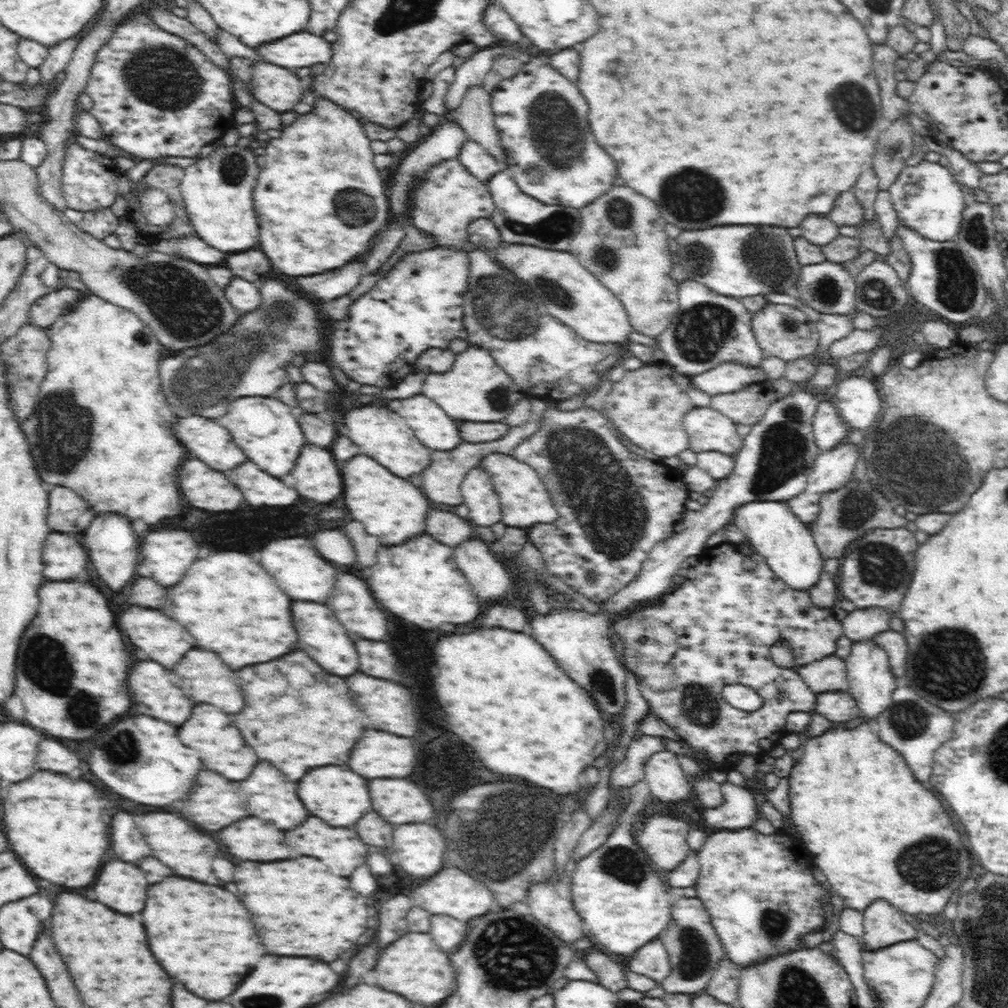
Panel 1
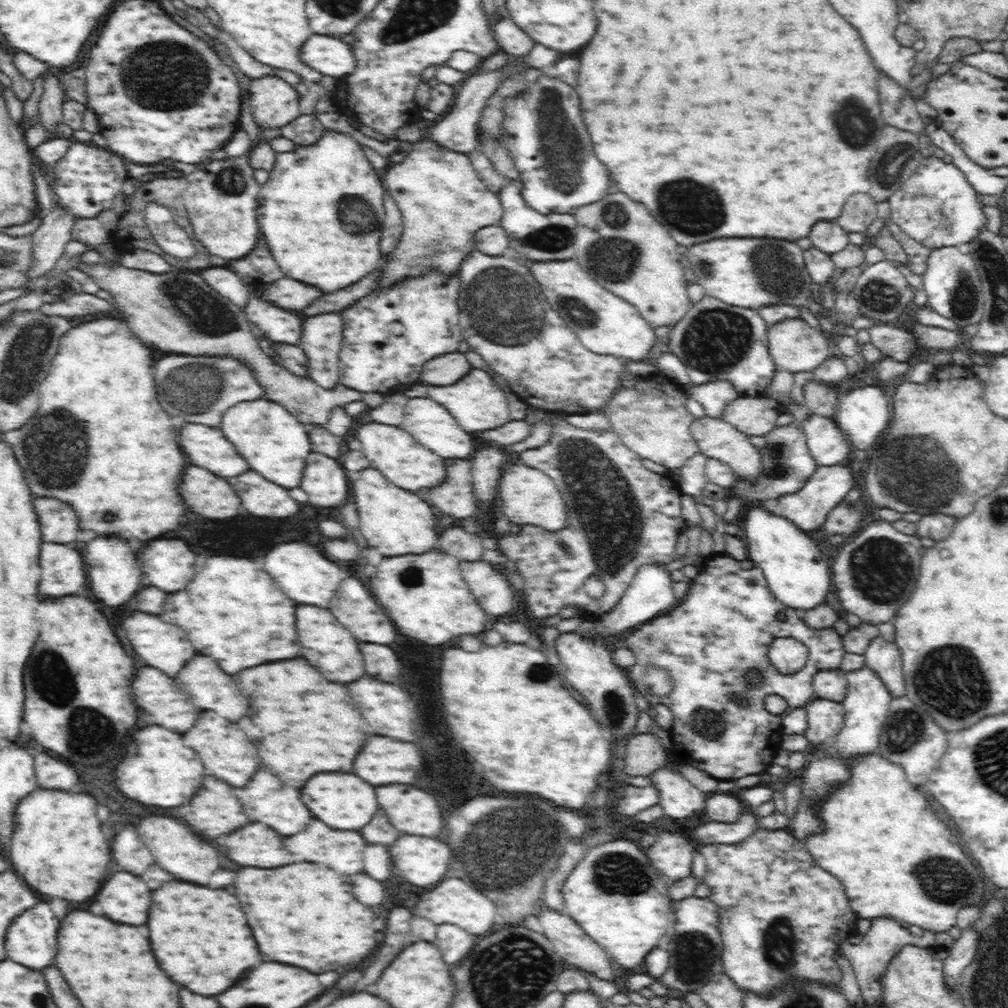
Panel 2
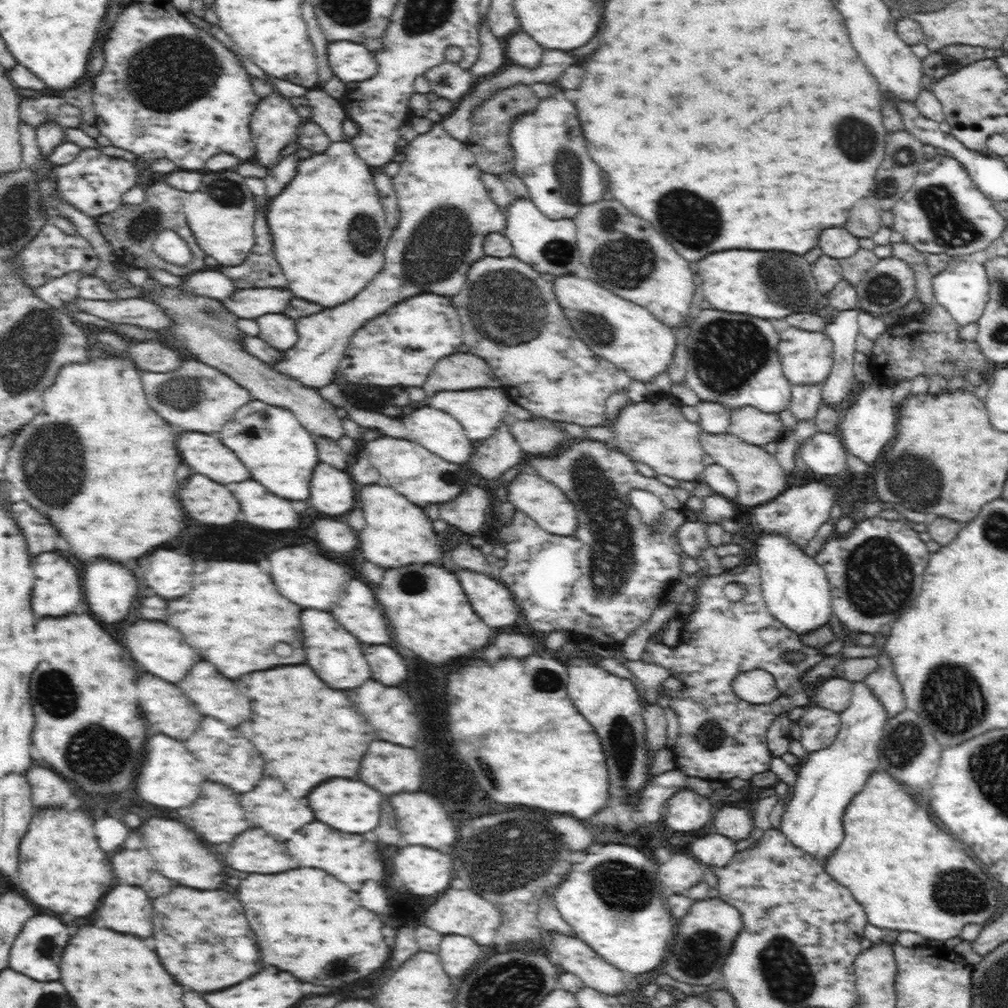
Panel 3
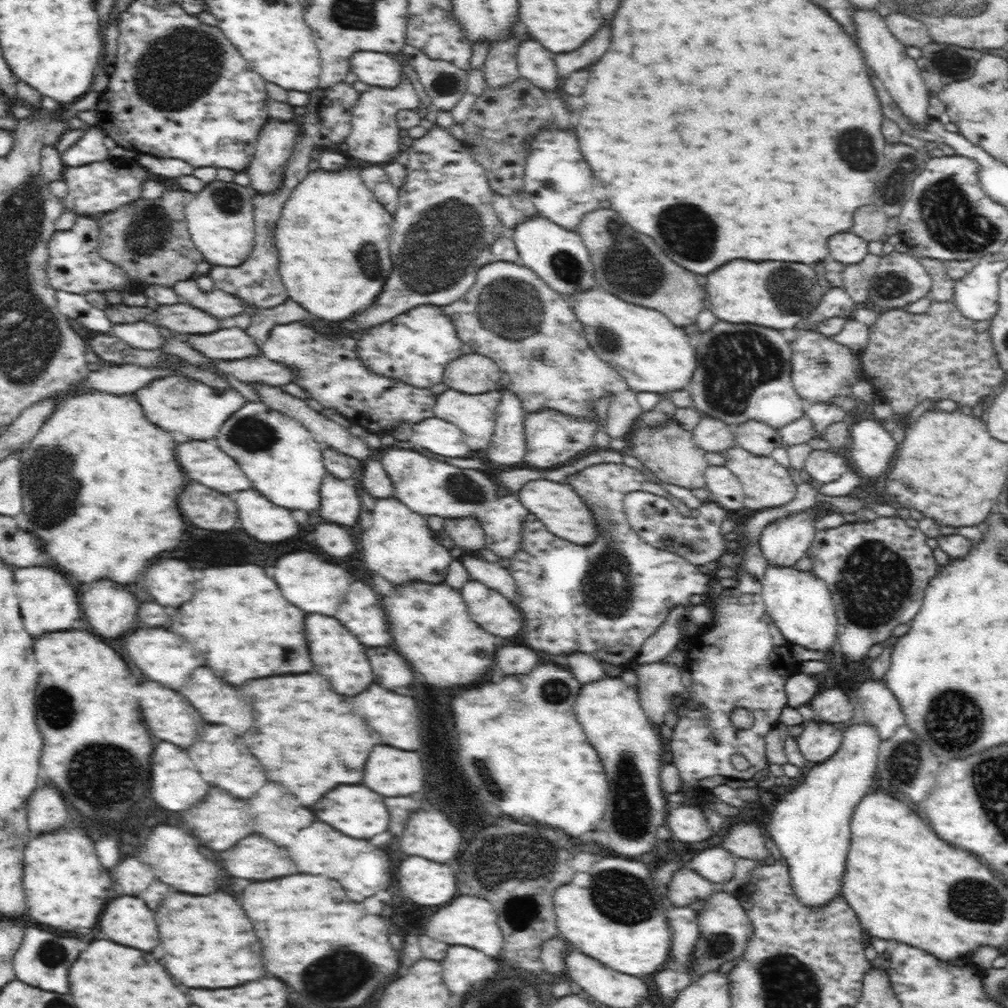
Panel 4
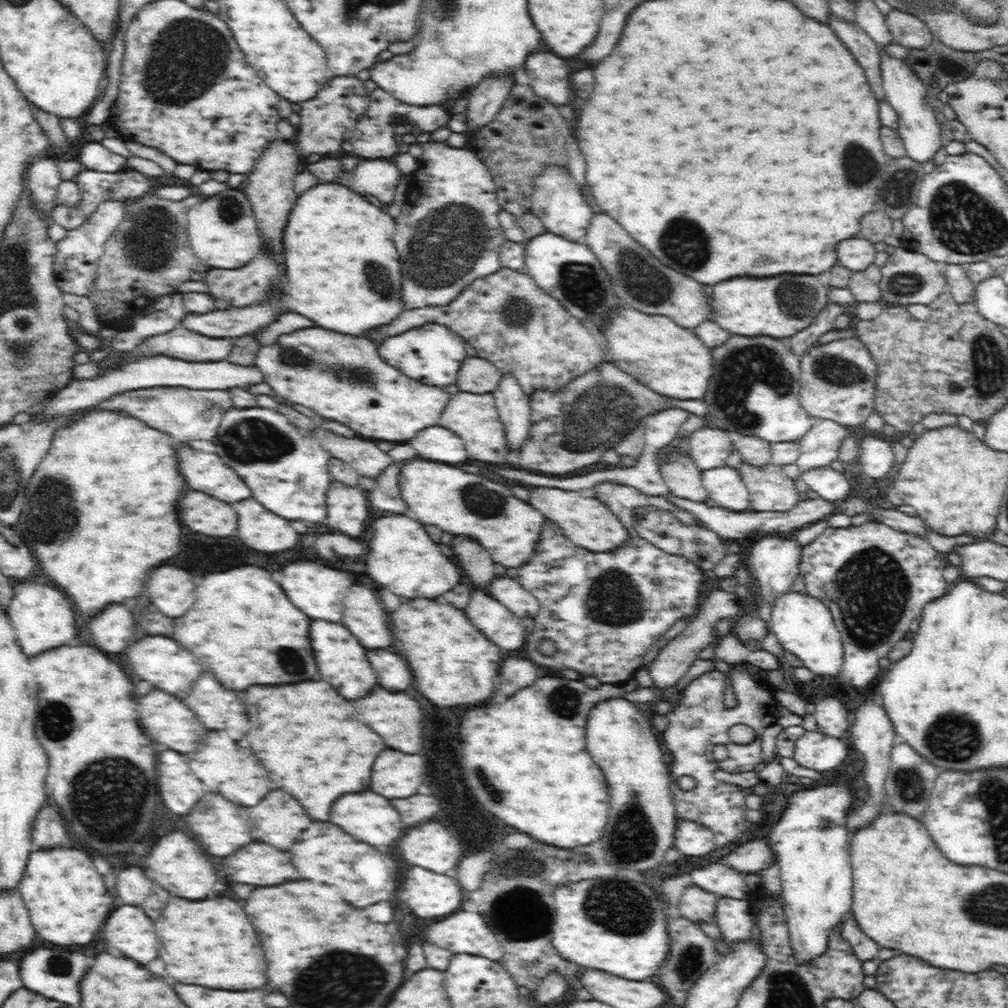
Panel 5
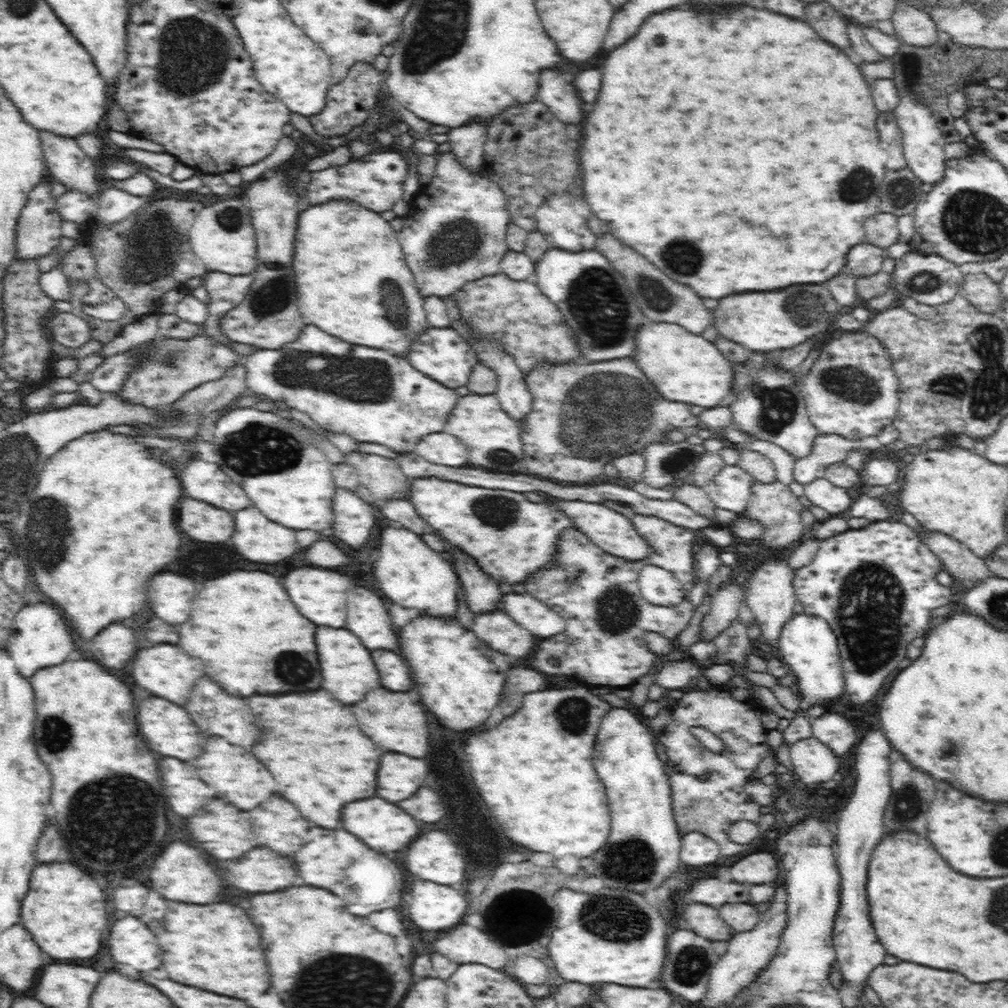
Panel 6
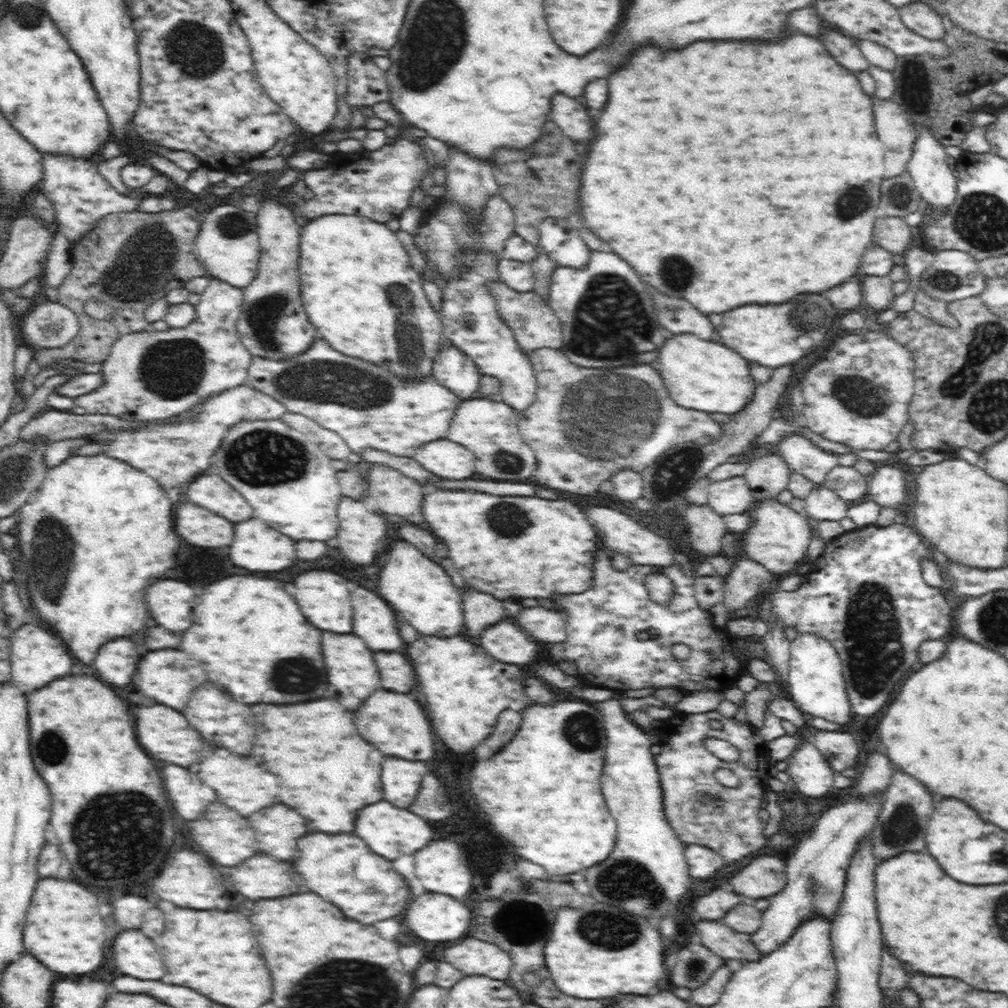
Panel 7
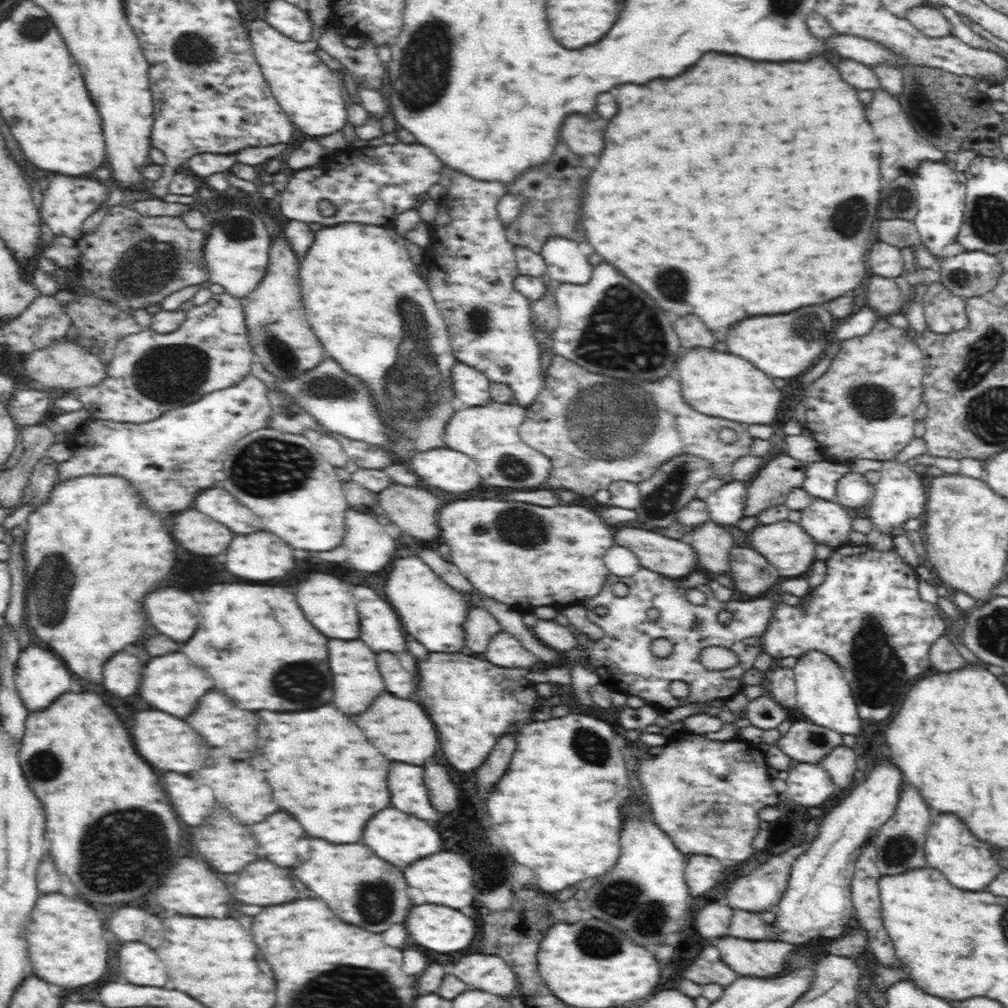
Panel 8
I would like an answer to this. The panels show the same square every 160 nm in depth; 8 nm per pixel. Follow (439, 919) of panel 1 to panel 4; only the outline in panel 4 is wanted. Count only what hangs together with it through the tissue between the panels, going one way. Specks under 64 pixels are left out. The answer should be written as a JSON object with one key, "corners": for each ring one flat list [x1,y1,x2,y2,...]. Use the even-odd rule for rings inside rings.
{"corners":[[450,944,440,964,446,986,460,996,480,988,484,980,494,978,496,970,500,974,500,966,492,958,463,944]]}

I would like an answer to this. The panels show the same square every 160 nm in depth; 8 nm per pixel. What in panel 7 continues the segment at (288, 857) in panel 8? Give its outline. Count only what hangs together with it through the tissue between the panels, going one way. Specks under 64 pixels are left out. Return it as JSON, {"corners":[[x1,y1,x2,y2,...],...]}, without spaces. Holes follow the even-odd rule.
{"corners":[[272,804,272,808,264,808,264,812,256,812,256,816,250,818,250,826,254,828,256,834,256,848,260,852,276,856,276,860,292,860,296,856,296,840,300,840,300,836,308,832,304,818,298,812,294,812,294,808,288,808,284,804]]}

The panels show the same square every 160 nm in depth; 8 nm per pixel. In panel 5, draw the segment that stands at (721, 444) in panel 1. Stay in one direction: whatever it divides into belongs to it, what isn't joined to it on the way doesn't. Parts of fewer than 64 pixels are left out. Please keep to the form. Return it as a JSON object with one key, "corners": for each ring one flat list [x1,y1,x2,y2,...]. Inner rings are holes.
{"corners":[[742,462,740,476,749,490,749,508,756,512,786,512,800,502,794,480,773,462,756,467]]}

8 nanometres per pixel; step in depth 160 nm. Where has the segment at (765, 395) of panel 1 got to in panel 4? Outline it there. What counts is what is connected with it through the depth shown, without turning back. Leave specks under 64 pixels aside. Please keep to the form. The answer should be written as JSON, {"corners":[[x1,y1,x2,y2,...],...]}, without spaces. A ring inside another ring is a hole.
{"corners":[[750,420,732,426,731,430,737,444,752,455,769,456,773,450,784,445,781,430,760,424,760,421]]}

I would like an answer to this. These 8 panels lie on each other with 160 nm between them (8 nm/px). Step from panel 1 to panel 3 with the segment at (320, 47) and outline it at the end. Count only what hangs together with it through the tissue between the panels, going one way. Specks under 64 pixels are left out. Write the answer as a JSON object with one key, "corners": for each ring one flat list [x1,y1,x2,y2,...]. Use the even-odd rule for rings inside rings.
{"corners":[[328,42,327,56,333,76,344,83,362,82,376,74,374,55,362,43]]}

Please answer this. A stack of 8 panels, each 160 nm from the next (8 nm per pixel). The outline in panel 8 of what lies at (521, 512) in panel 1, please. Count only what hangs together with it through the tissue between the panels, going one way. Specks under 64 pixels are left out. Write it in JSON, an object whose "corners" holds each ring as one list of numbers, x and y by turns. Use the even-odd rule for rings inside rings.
{"corners":[[624,524,612,527,613,540,621,547,629,548,639,560,643,569,653,571,674,579,685,579,701,566,694,549,685,540,674,540,655,532,628,527]]}

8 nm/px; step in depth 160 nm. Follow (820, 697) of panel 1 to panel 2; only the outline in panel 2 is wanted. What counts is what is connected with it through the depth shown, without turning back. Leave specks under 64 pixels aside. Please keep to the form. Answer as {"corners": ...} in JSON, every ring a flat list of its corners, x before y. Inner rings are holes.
{"corners":[[817,697,806,708,808,728,805,736,811,748,834,738,845,723,845,708,842,702]]}

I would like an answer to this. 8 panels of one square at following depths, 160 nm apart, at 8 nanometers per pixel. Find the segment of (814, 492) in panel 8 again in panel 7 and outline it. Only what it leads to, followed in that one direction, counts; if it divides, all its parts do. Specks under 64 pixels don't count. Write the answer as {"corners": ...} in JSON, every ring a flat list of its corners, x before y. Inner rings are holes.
{"corners":[[800,433,782,437,774,446,777,454,790,466,816,486,823,486,826,474,839,466,839,456,823,450,814,441]]}

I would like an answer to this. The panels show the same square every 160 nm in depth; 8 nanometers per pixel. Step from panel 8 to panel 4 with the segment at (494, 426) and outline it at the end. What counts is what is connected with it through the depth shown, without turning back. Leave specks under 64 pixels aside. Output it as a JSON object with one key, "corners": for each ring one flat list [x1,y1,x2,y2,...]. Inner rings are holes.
{"corners":[[451,389,442,392,437,396,434,404,435,416,455,424,462,432,465,443,470,451,487,450,494,426,496,424,496,408,502,400,502,391,491,391,480,394,468,394,457,392]]}

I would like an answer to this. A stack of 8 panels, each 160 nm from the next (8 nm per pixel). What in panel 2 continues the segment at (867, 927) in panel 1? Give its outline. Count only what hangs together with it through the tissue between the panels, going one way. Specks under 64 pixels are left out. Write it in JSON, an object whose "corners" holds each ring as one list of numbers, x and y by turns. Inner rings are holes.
{"corners":[[878,917,870,919,870,929,863,935,859,944,851,944,849,939,844,939,844,949,840,949,844,956,848,958,855,972,857,982,861,987,861,994,866,1004,880,1006,880,998,882,994,882,985,880,985,880,976,884,975,888,966,888,960,892,956,896,956,896,952,910,944,918,948,930,948,935,945,936,934,933,932,924,932,923,936,918,937,903,928,902,924,898,924,896,920,890,917]]}

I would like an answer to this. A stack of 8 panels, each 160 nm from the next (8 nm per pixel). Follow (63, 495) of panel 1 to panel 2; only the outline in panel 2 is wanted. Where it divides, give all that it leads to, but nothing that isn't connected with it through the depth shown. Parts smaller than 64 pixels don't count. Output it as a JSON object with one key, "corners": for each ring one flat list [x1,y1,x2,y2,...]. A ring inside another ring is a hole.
{"corners":[[50,496,34,498,33,508,40,523,41,540,44,543,76,542,82,536,82,542,88,540,88,529,82,531,79,526,79,518,72,508,68,508,60,500]]}

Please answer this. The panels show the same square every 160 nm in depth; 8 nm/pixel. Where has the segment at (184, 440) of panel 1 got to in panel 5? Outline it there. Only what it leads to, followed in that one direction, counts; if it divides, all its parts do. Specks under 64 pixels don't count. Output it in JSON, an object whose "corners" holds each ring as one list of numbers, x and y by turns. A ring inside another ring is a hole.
{"corners":[[180,448,178,450,178,468,184,476,188,488,206,492,224,502,238,502,250,498,248,486,236,476,232,468,220,456,200,452,194,448]]}

